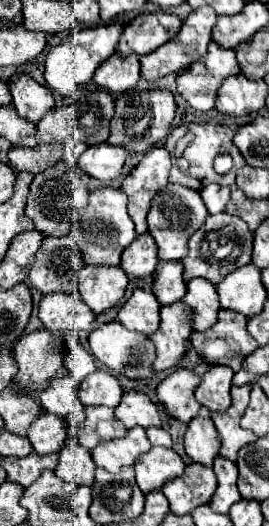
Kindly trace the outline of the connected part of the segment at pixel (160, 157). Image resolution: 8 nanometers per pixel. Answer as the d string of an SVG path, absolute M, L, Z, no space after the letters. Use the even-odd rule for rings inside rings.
M154 147L122 181L120 189L128 195L128 213L136 225L136 233L148 231L146 211L150 209L150 199L166 187L170 167L170 153L164 147Z

